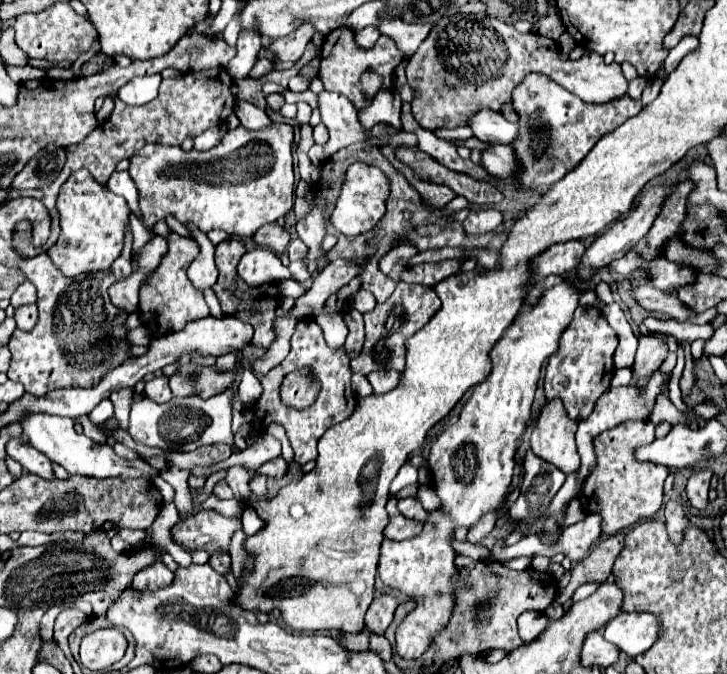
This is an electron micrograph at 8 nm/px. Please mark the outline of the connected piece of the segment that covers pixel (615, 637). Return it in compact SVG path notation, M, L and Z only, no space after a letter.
M620 613L604 627L604 639L628 657L636 657L652 647L658 627L660 623L652 613Z

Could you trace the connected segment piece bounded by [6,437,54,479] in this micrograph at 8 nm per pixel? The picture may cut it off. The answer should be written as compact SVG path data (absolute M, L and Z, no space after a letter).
M12 437L8 443L6 443L6 451L8 455L18 461L28 473L36 473L44 479L54 479L54 473L52 473L52 465L50 465L50 459L46 455L42 455L38 449L30 447L30 443L24 443L20 441L18 437Z

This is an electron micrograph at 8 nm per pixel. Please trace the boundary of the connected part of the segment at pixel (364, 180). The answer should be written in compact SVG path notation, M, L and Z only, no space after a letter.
M356 162L348 167L344 175L340 197L336 199L336 205L332 209L330 223L342 235L356 237L376 227L376 223L382 219L386 211L384 203L386 203L386 177L382 175L382 171L375 166Z

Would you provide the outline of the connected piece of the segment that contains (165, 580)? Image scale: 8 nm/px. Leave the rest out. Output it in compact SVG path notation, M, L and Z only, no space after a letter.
M164 561L158 563L150 563L150 567L144 567L142 571L138 571L138 575L134 577L134 587L144 591L144 589L158 589L162 585L168 585L172 581L174 573L166 567Z

